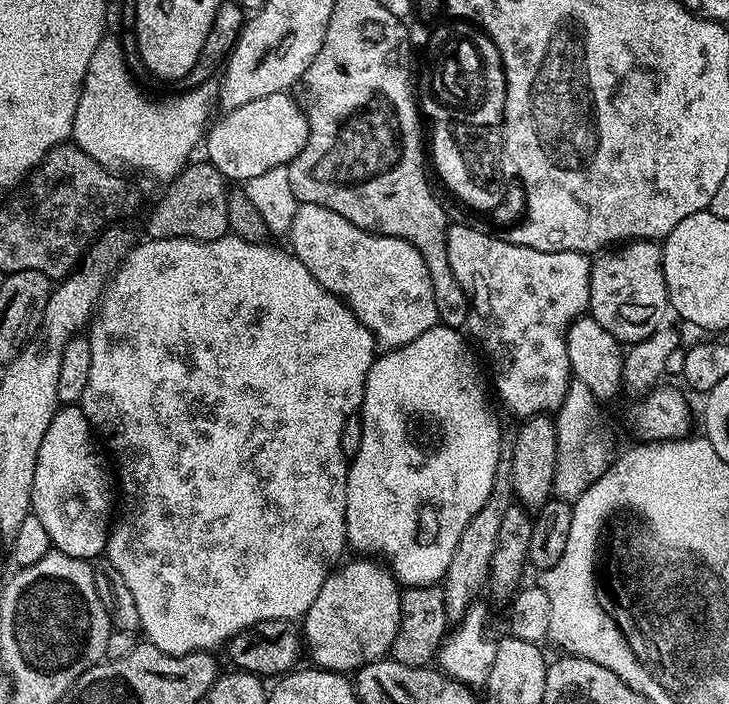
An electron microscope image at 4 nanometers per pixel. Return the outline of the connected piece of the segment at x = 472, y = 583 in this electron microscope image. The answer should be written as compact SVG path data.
M504 462L496 469L494 486L486 506L482 506L482 510L478 510L478 514L474 514L474 518L470 518L466 530L462 530L462 538L458 538L458 550L454 550L454 558L450 562L448 573L444 575L442 587L449 621L463 620L464 615L479 597L476 595L483 590L484 583L486 585L489 583L494 546L498 546L498 529L502 526L502 517L506 515L506 510L513 500L512 465Z

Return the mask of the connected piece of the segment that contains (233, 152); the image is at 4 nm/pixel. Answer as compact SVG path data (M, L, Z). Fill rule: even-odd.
M279 92L278 94L270 94L266 98L254 98L254 102L246 102L246 106L238 106L232 112L224 112L221 115L221 120L211 125L206 132L206 144L208 140L208 156L207 163L216 167L217 170L224 175L225 181L228 182L243 182L254 178L257 174L266 174L266 170L274 170L275 168L283 168L292 163L293 158L304 149L308 141L308 118L304 115L303 107L292 97L288 92Z

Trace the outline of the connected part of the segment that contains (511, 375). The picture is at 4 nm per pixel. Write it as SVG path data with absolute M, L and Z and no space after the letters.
M452 222L446 234L450 270L454 270L454 278L458 278L458 286L462 286L470 305L467 331L472 331L471 339L480 343L492 367L496 392L514 415L527 418L555 413L566 398L567 386L573 378L568 353L568 327L585 315L593 261L582 252L530 250L488 232Z

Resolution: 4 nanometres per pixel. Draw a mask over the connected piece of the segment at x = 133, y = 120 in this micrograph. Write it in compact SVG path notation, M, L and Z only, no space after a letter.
M105 35L98 42L98 50L94 50L94 58L90 58L90 66L86 70L84 89L80 92L80 105L76 111L75 143L94 162L101 164L109 170L124 170L120 168L137 168L140 172L157 172L158 175L171 178L179 174L189 163L192 151L196 143L201 143L205 135L206 127L210 119L208 115L212 112L212 104L217 103L218 88L215 83L195 85L193 92L184 92L181 96L168 96L165 100L147 100L140 93L138 85L132 81L132 72L124 61L124 48L112 37Z

